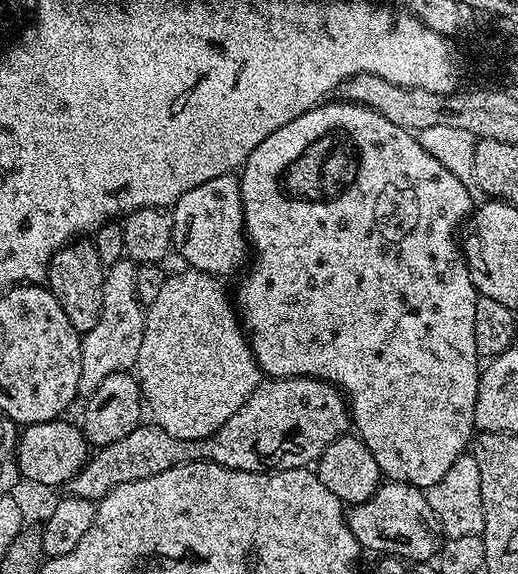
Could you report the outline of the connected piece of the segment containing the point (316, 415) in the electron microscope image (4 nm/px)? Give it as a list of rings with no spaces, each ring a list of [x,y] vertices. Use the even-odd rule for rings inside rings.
[[[293,377],[292,379],[264,378],[257,389],[213,433],[204,439],[169,437],[165,429],[141,425],[133,433],[113,441],[113,445],[98,448],[87,463],[65,484],[66,490],[82,499],[98,501],[117,485],[141,481],[165,469],[186,463],[216,463],[234,471],[274,473],[298,467],[310,468],[323,451],[349,431],[349,404],[344,392],[324,379]]]

